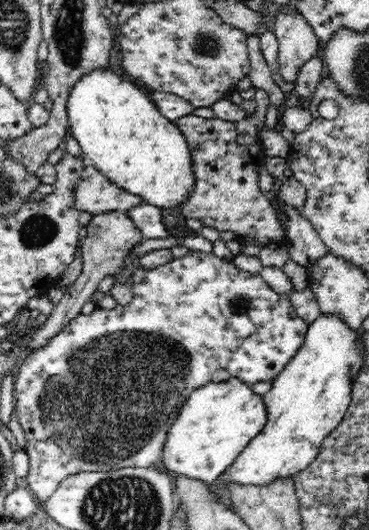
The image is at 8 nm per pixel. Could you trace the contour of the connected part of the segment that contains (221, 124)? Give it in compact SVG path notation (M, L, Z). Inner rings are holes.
M262 89L256 90L255 113L236 122L217 117L206 119L195 114L176 119L181 133L191 150L195 189L180 205L186 218L199 219L205 227L217 231L233 231L240 237L247 237L254 243L267 244L287 237L285 224L278 218L268 196L259 189L259 171L263 168L265 154L258 144L257 132L265 127L265 112L270 97Z

